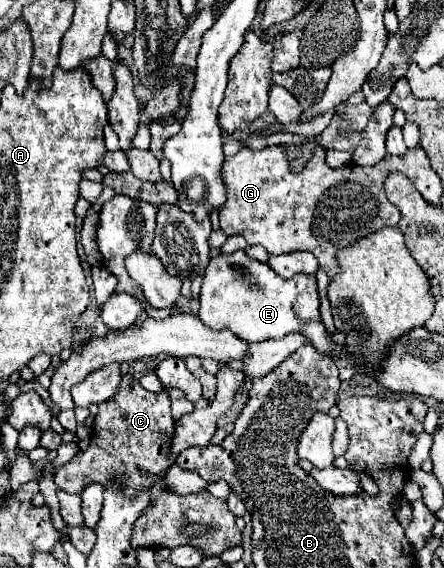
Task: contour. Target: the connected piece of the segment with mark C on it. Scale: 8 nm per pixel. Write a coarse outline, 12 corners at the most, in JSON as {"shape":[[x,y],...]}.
{"shape":[[124,375],[62,491],[116,481],[132,497],[168,471],[168,393]]}

